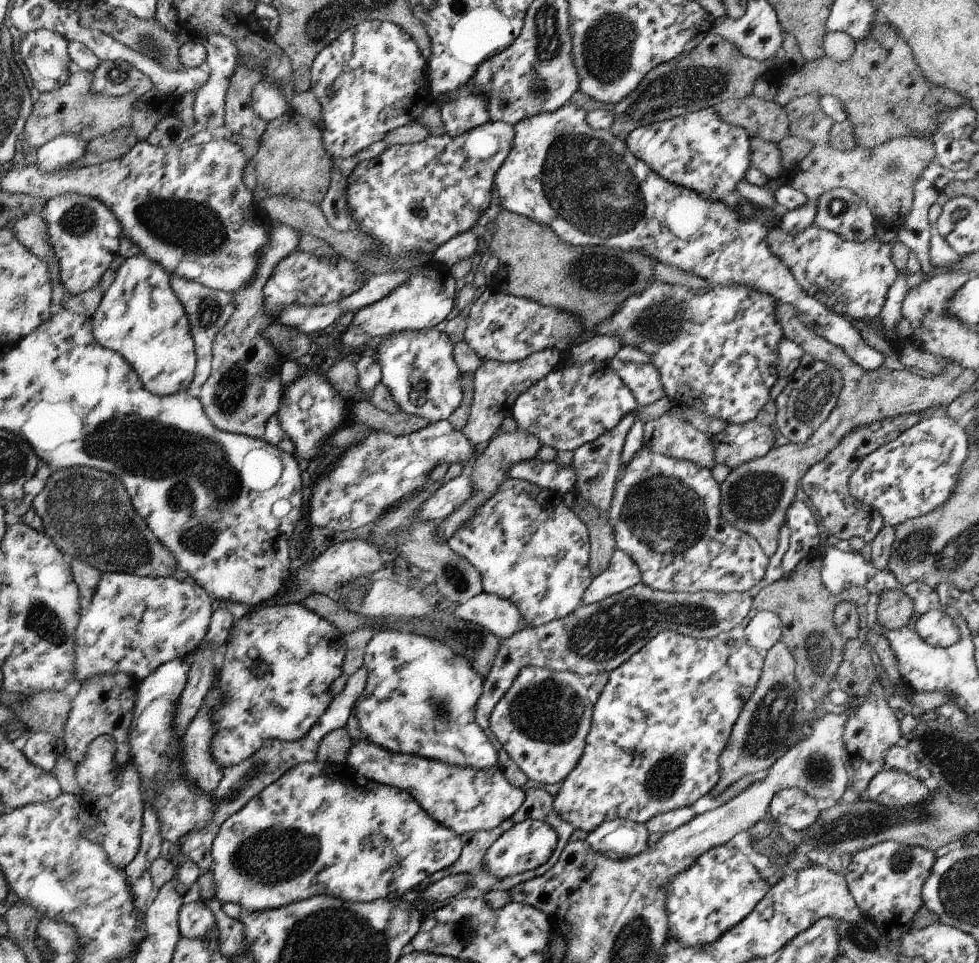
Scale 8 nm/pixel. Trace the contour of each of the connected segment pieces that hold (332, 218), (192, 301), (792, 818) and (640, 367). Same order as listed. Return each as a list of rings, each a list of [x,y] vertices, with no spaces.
[[[382,140],[362,149],[352,156],[338,157],[333,160],[332,180],[329,184],[328,192],[320,203],[322,212],[327,218],[327,222],[336,231],[357,230],[356,221],[348,212],[345,190],[348,186],[349,174],[360,164],[369,158],[377,157],[387,149],[387,142]]]
[[[173,276],[172,285],[177,293],[177,297],[181,299],[181,302],[184,304],[190,321],[194,321],[193,341],[198,342],[198,374],[194,373],[194,382],[191,382],[189,386],[194,390],[194,388],[202,388],[202,386],[208,382],[212,374],[213,342],[216,340],[216,336],[221,328],[229,321],[237,305],[233,302],[233,297],[230,293],[207,287],[192,279]]]
[[[798,787],[782,789],[769,804],[772,820],[792,830],[810,828],[818,818],[817,800]]]
[[[616,356],[610,360],[609,364],[625,381],[625,385],[633,391],[640,407],[658,402],[666,394],[661,374],[651,362],[625,363]]]

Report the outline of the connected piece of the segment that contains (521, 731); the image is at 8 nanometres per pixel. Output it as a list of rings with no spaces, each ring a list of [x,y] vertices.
[[[527,666],[513,682],[509,692],[501,698],[493,710],[490,724],[498,742],[514,762],[532,780],[533,784],[558,784],[577,768],[583,754],[587,738],[592,730],[595,704],[588,698],[587,684],[572,671],[555,671],[548,667]]]

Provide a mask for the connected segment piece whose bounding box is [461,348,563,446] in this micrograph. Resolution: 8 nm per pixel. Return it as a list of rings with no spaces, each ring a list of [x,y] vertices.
[[[544,349],[528,358],[515,363],[502,361],[483,361],[473,376],[474,394],[471,411],[466,424],[461,430],[466,438],[474,445],[488,442],[494,432],[502,426],[502,422],[513,414],[513,404],[517,396],[528,390],[536,381],[542,380],[550,374],[562,360],[563,353],[556,349]]]

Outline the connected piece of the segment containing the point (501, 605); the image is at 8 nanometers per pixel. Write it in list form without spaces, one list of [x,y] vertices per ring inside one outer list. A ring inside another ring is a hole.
[[[484,591],[473,596],[469,601],[460,603],[453,614],[456,618],[486,627],[491,633],[494,633],[502,640],[509,639],[513,634],[516,634],[524,628],[532,627],[527,626],[523,614],[514,603]]]

